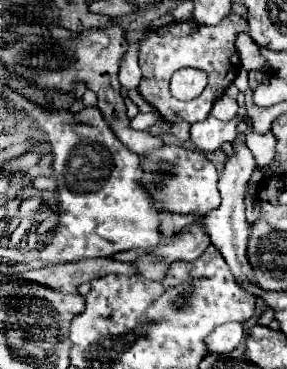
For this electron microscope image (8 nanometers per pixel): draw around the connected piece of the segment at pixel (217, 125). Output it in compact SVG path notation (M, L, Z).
M208 117L200 123L192 125L192 143L200 145L200 151L216 151L224 143L232 143L236 139L236 125L240 123L240 117L234 117L232 121L224 123L216 117Z

